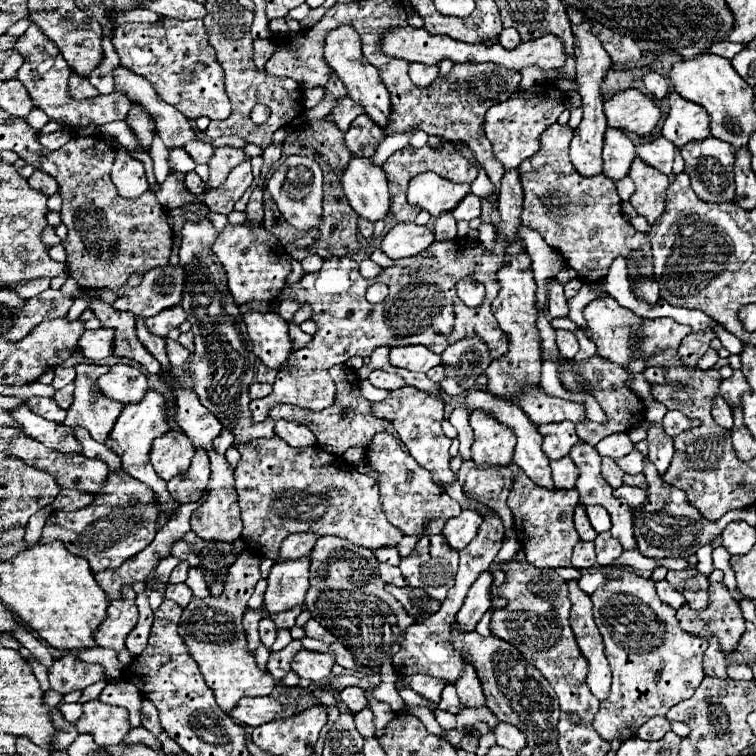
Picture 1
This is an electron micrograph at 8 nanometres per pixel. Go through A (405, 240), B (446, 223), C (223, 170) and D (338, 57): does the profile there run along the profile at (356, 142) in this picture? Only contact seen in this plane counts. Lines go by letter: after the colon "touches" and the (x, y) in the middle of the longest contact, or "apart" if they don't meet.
A: apart
B: apart
C: apart
D: touches (374, 121)

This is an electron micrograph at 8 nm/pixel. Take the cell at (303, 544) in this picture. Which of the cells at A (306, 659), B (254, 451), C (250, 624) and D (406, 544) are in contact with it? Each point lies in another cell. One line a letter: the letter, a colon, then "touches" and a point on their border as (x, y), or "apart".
A: apart
B: touches (295, 533)
C: apart
D: apart

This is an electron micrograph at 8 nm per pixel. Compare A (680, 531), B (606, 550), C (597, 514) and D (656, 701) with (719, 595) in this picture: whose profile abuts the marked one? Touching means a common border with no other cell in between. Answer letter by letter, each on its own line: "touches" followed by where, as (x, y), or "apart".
A: apart
B: apart
C: apart
D: touches (687, 631)

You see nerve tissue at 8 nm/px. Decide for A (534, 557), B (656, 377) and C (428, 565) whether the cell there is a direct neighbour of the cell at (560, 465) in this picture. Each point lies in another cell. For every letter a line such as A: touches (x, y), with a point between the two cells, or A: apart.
A: touches (564, 488)
B: apart
C: apart

